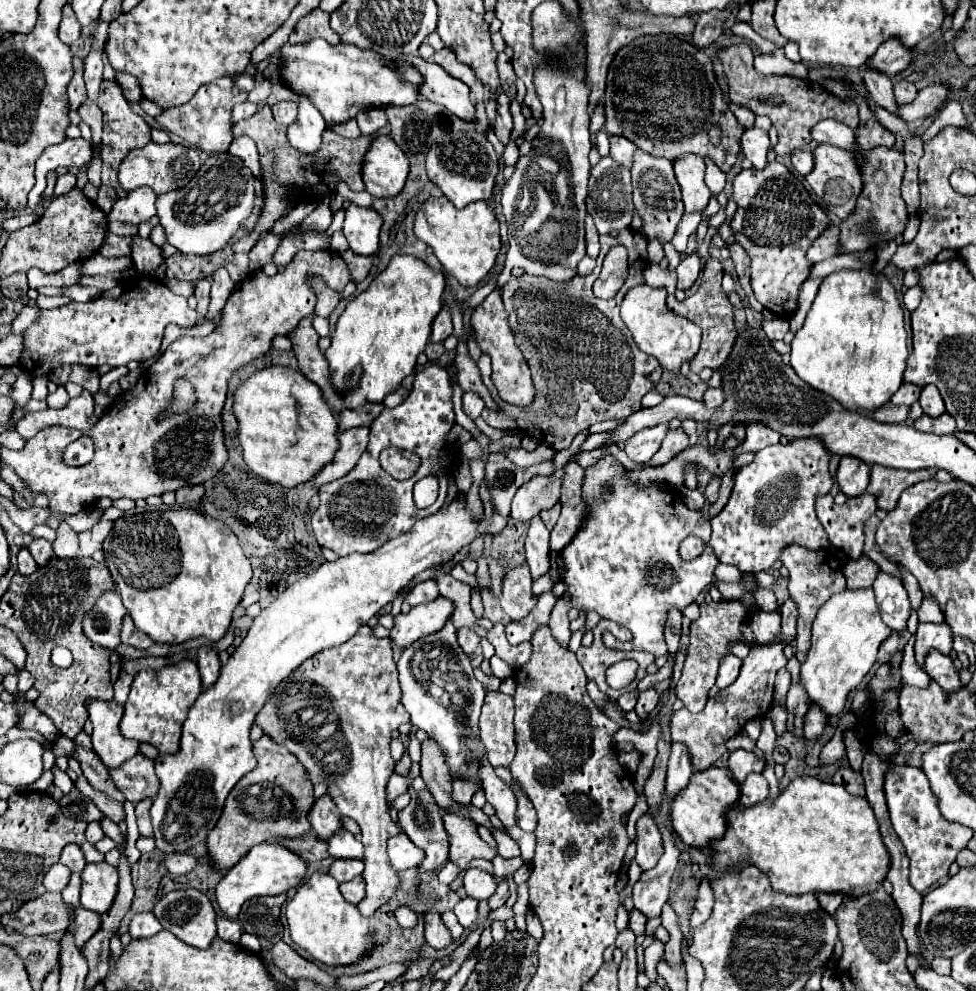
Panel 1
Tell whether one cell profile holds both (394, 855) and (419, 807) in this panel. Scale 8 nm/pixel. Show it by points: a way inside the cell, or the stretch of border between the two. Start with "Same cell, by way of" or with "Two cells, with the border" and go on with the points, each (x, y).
Two cells, with the border (401, 831), (405, 832), (407, 837), (417, 847), (423, 848), (425, 852), (425, 860), (418, 868)

